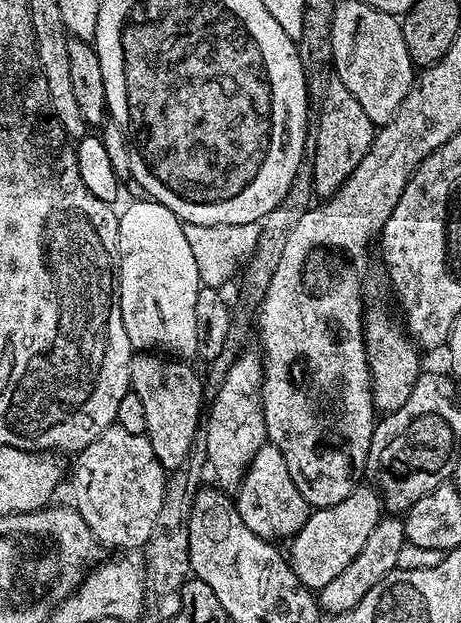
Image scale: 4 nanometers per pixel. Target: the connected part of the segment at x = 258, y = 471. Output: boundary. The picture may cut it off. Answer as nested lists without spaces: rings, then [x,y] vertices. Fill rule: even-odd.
[[[273,445],[261,447],[250,462],[246,476],[236,492],[236,502],[244,525],[248,525],[248,529],[252,529],[256,537],[271,541],[289,540],[297,535],[298,530],[308,521],[312,510],[304,497],[300,497],[296,481],[292,481],[292,473],[288,471],[284,453],[280,453],[280,449]]]

